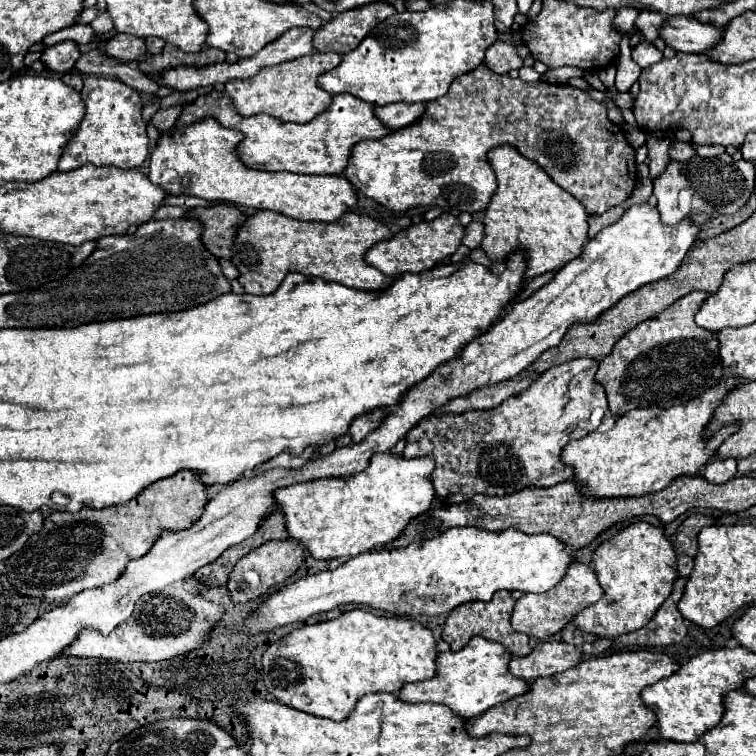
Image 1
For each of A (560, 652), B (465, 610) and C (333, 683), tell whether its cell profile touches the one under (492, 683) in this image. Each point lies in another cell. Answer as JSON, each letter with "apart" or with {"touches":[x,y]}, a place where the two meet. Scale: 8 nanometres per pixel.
{"A":{"touches":[514,674]},"B":{"touches":[487,638]},"C":{"touches":[424,680]}}

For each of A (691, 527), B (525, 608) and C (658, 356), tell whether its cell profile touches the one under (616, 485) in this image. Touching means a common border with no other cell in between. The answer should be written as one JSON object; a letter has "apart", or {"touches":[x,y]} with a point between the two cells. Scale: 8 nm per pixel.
{"A":"apart","B":"apart","C":{"touches":[672,406]}}

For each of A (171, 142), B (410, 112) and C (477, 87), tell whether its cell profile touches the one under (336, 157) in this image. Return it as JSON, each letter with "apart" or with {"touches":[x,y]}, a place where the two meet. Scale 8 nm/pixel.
{"A":{"touches":[240,144]},"B":{"touches":[381,120]},"C":{"touches":[363,140]}}

